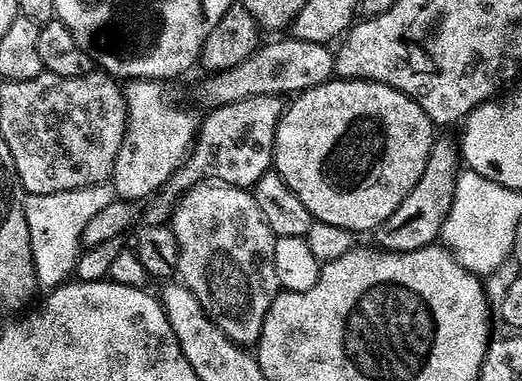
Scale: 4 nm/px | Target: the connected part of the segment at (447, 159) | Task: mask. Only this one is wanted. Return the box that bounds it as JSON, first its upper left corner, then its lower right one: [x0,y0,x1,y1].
[373,139,460,252]

